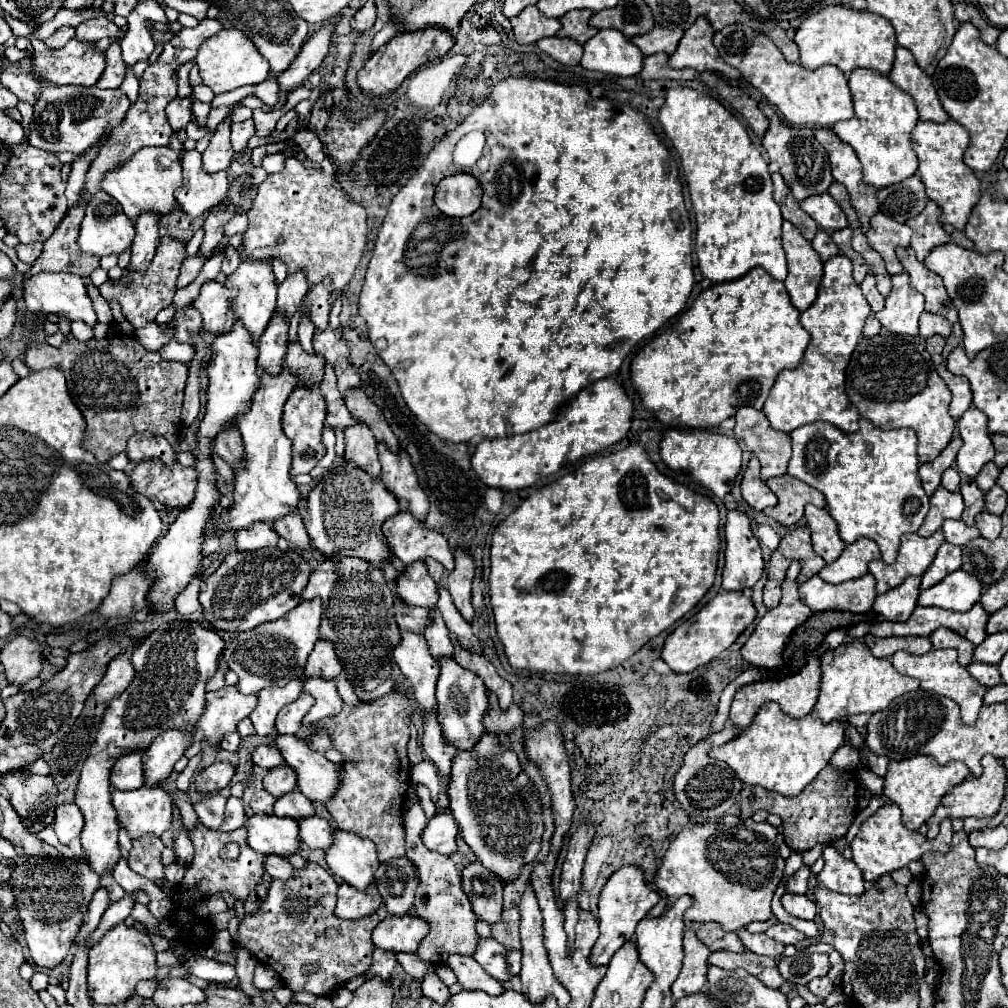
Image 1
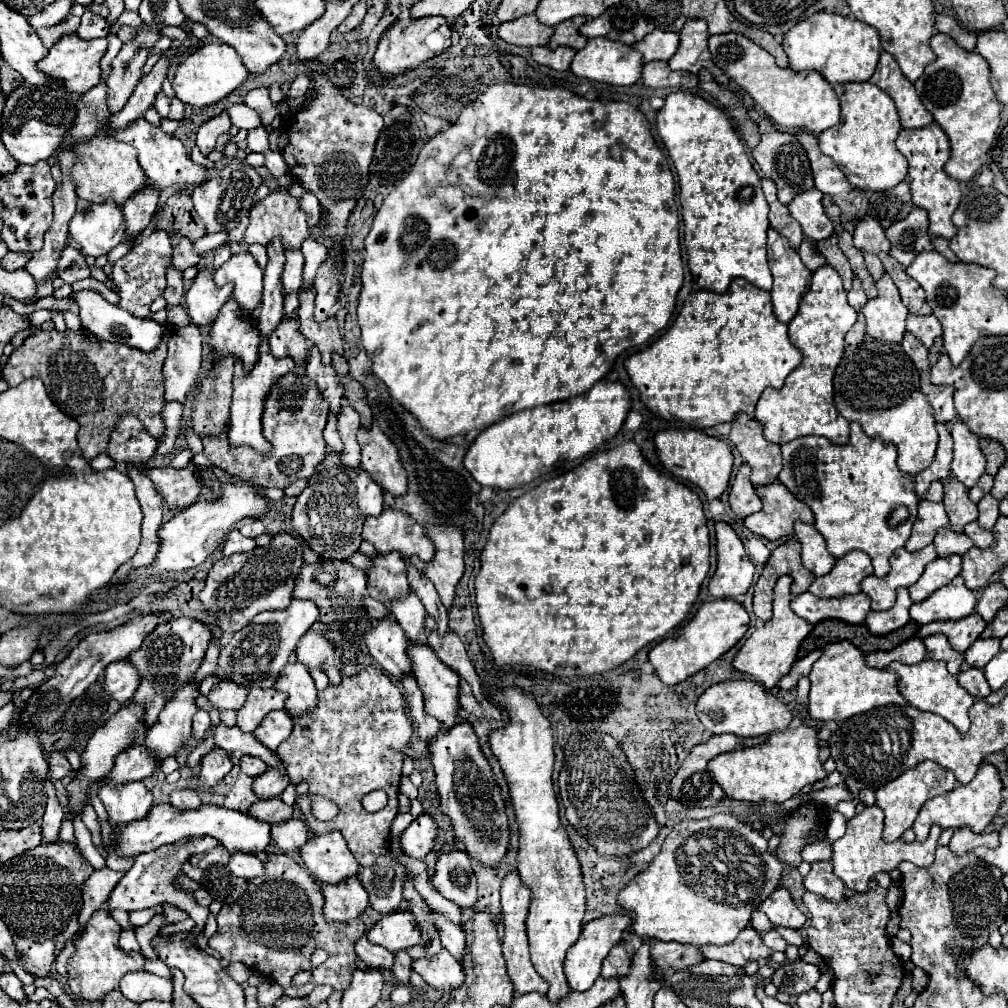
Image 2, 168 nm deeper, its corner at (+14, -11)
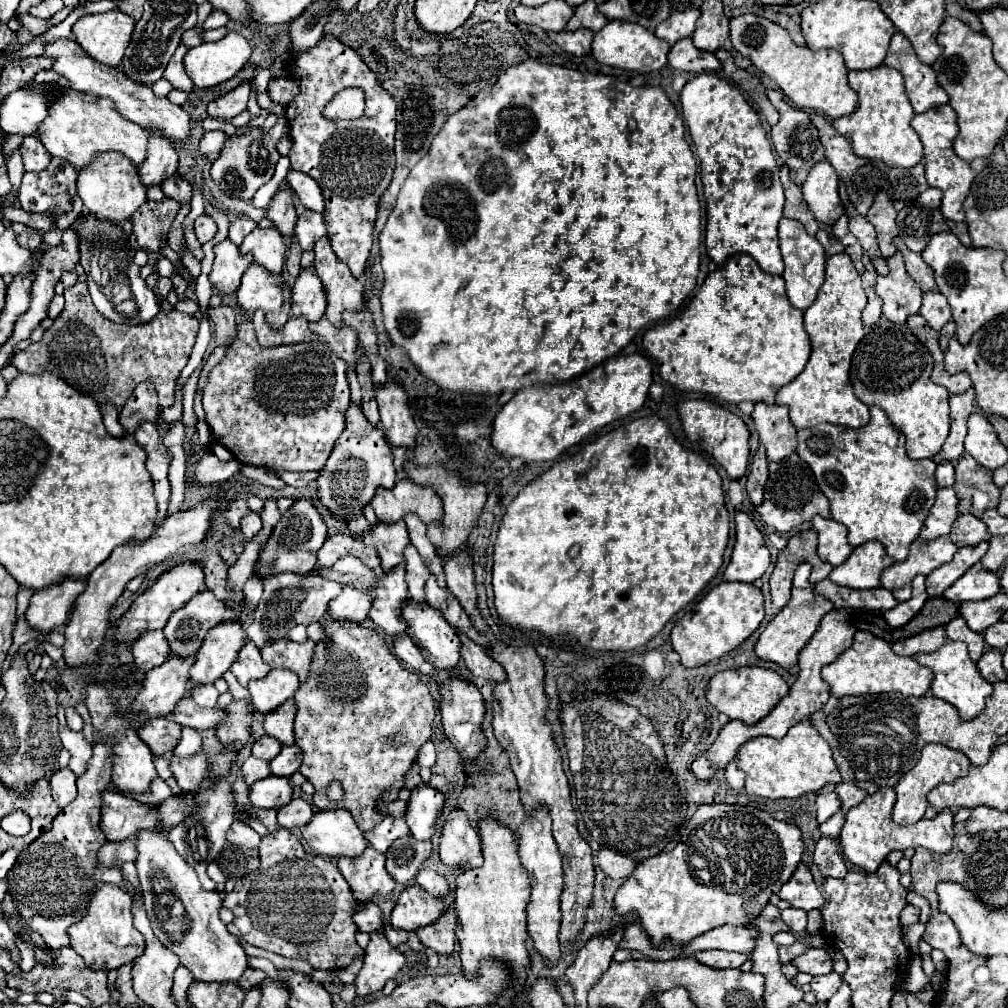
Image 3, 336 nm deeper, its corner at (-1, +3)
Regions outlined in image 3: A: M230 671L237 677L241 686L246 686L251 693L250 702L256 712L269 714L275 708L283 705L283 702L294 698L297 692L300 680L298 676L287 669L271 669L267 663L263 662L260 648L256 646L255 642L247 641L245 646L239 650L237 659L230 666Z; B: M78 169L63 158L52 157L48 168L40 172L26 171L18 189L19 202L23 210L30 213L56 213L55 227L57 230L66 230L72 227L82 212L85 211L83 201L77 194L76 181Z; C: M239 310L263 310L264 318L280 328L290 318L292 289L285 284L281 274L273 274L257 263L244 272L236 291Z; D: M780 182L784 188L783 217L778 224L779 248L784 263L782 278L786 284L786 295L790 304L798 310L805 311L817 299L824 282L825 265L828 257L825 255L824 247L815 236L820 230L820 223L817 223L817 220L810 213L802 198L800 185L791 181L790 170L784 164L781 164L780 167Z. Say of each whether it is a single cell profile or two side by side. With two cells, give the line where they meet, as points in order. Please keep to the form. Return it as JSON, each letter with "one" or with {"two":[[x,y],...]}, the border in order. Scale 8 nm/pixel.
{"A":{"two":[[272,669],[261,677],[252,679],[247,686]]},"B":"one","C":"one","D":{"two":[[783,217],[796,219],[809,234],[814,235]]}}

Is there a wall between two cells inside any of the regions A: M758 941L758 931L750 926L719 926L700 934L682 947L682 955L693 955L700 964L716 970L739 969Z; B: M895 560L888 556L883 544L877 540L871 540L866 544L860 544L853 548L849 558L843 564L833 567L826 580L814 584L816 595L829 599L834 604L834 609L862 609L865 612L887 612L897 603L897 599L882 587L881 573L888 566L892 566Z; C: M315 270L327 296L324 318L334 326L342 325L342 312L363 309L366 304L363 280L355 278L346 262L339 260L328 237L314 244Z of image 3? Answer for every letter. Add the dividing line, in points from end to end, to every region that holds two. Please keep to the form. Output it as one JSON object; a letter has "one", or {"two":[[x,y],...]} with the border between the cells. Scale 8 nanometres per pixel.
{"A":{"two":[[693,954],[697,950],[714,948],[747,954]]},"B":{"two":[[828,578],[836,583],[857,589],[881,587]]},"C":"one"}

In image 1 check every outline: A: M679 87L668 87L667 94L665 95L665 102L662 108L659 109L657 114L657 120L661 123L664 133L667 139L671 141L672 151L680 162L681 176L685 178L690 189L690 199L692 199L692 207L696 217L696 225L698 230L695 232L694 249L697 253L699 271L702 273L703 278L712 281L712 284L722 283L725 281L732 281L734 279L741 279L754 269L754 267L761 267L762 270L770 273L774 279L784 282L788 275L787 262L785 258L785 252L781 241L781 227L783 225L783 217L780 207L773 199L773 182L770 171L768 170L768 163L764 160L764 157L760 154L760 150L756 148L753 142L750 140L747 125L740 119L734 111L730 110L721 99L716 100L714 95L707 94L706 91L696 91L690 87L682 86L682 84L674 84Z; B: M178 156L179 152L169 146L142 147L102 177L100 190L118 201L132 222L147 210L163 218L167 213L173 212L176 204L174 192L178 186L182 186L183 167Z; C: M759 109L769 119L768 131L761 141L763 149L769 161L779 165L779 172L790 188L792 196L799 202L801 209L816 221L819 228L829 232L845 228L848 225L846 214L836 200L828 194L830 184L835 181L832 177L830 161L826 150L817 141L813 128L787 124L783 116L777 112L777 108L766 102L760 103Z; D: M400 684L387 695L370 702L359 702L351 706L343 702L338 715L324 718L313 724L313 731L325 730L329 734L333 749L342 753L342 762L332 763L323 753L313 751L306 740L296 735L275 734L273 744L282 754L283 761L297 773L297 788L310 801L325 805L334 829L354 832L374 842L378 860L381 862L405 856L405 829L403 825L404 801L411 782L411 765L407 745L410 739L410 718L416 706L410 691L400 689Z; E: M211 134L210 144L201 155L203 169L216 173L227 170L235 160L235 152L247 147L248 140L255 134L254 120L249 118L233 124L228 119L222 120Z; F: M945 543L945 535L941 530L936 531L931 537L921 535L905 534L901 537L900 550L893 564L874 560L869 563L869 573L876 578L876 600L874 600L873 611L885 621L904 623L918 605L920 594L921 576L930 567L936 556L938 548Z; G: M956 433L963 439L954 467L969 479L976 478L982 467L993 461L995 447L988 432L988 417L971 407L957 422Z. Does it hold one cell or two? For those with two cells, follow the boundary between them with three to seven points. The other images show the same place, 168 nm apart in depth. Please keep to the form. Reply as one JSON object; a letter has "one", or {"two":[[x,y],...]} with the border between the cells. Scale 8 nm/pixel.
{"A":"one","B":"one","C":{"two":[[827,192],[812,194],[799,202]]},"D":{"two":[[339,764],[337,787],[324,803]]},"E":{"two":[[231,123],[230,141],[234,152]]},"F":{"two":[[920,577],[916,575],[908,576],[896,586],[877,594]]},"G":"one"}

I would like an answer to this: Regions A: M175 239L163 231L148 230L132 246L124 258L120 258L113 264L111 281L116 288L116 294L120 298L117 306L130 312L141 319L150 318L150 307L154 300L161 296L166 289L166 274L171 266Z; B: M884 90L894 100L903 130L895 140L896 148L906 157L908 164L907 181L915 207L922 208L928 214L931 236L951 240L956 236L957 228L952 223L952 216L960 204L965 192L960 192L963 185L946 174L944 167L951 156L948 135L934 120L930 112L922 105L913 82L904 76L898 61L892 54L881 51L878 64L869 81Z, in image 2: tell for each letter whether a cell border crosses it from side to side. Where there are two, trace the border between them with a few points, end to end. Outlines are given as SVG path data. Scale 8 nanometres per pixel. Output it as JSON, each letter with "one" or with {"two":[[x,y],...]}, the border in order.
{"A":"one","B":{"two":[[935,121],[924,127],[903,129]]}}

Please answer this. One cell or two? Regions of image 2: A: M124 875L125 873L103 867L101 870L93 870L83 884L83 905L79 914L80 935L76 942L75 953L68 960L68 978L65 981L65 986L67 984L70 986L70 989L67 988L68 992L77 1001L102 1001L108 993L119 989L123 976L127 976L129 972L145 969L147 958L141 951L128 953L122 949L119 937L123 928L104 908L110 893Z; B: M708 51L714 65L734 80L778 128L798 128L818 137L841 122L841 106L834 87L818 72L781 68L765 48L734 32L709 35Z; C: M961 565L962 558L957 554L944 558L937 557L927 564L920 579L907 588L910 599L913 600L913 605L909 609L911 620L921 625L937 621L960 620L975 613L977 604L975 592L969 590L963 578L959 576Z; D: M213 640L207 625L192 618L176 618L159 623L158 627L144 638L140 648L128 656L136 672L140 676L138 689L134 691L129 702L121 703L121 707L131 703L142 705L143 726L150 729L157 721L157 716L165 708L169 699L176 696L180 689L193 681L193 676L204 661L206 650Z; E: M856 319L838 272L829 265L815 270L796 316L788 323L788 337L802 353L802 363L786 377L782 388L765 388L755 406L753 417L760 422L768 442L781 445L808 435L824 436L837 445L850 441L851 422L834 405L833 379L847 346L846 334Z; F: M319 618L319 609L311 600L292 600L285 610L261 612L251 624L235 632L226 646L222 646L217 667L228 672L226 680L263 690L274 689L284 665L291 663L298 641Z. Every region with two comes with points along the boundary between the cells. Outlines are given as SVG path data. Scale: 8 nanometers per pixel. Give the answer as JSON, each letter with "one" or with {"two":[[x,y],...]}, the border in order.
{"A":{"two":[[103,908],[98,909],[89,918],[80,932]]},"B":"one","C":{"two":[[958,576],[956,575],[922,601],[913,603]]},"D":"one","E":"one","F":"one"}

